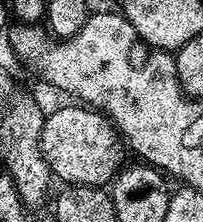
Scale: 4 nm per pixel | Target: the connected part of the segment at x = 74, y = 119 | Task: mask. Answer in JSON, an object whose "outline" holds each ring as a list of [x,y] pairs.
{"outline":[[[88,106],[73,107],[77,108],[57,108],[53,113],[50,111],[43,122],[41,153],[49,171],[65,186],[86,184],[92,188],[105,188],[112,185],[126,163],[127,148],[123,137],[104,112]]]}

